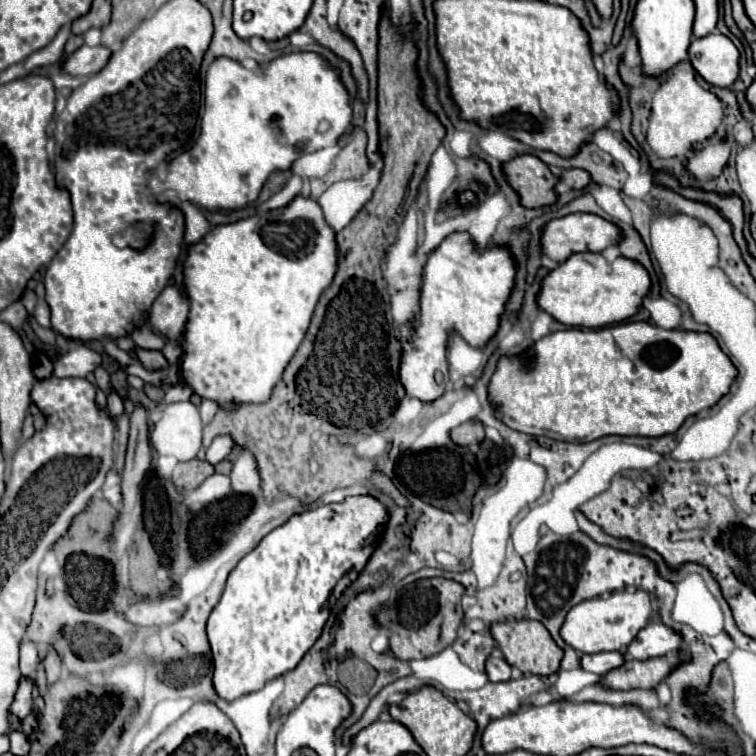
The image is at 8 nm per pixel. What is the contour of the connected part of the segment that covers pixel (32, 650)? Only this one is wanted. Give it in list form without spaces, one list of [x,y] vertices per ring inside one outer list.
[[[24,641],[20,647],[20,673],[24,679],[28,679],[38,665],[38,649],[34,643]]]

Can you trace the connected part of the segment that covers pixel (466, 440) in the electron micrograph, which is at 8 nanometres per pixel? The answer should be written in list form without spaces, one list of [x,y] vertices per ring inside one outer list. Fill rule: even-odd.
[[[468,421],[452,429],[452,441],[456,445],[472,445],[484,441],[484,425],[480,421]]]

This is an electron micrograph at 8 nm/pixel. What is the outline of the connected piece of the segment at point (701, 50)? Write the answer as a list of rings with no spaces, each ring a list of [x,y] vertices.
[[[722,33],[694,39],[688,55],[694,69],[716,87],[730,87],[738,79],[740,51],[732,39]]]

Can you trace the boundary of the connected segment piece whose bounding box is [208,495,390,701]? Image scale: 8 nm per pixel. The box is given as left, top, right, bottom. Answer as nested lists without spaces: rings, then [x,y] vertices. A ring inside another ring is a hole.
[[[372,495],[346,497],[342,503],[328,503],[292,515],[284,525],[270,531],[256,549],[240,559],[228,577],[220,603],[208,619],[208,641],[214,657],[214,689],[222,699],[234,701],[244,693],[258,691],[266,681],[288,673],[300,663],[320,637],[330,607],[366,567],[388,519],[390,513],[380,499]]]

